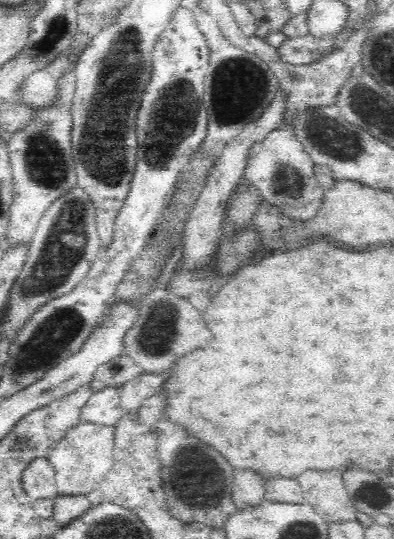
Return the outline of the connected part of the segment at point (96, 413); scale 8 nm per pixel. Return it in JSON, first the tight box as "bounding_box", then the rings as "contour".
{"bounding_box":[82,387,124,425],"contour":[[[112,387],[94,392],[82,409],[82,419],[96,425],[116,425],[122,415],[124,411],[120,409],[118,391]]]}

